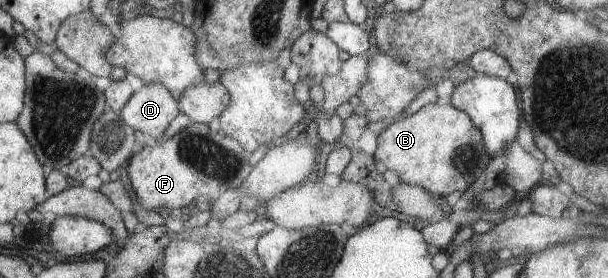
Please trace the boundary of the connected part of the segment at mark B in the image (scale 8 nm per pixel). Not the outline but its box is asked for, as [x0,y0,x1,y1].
[373,103,489,197]

